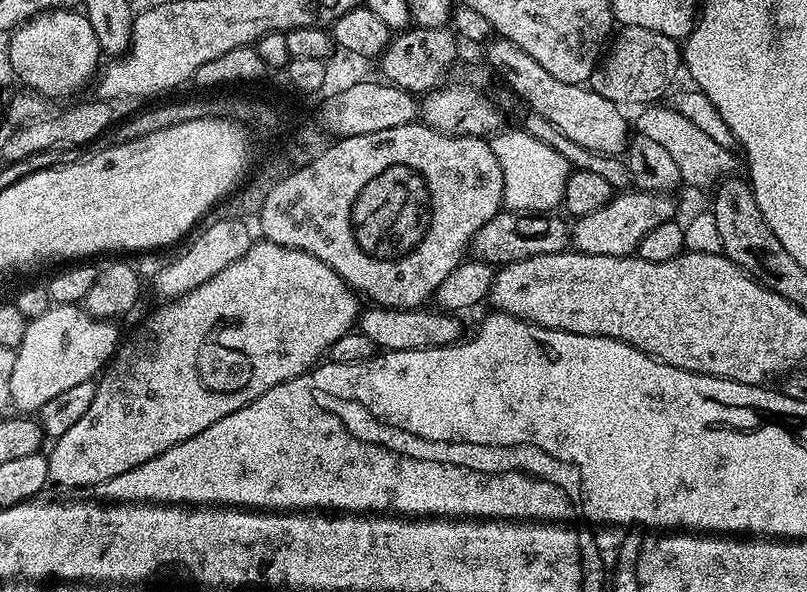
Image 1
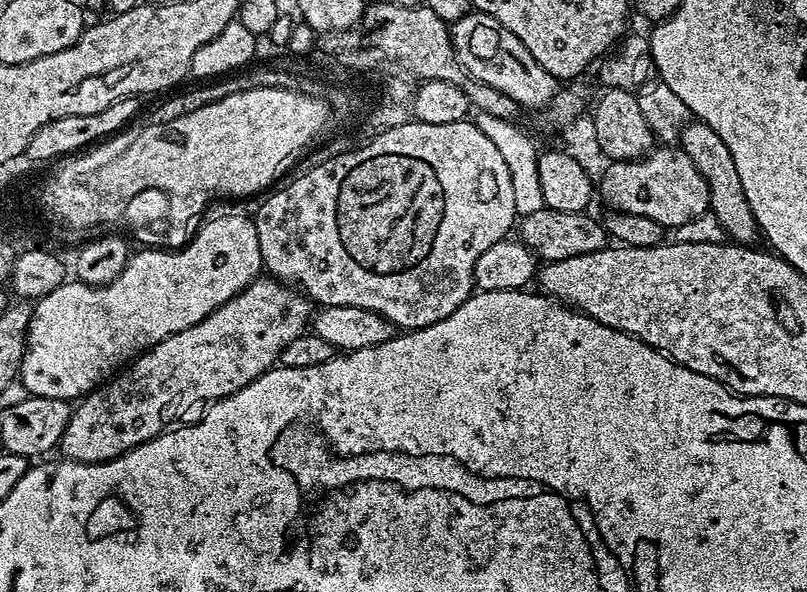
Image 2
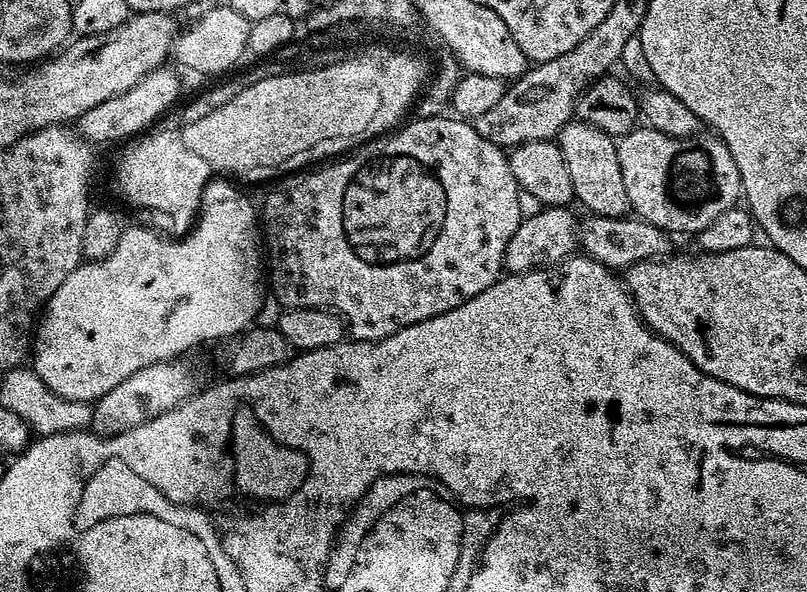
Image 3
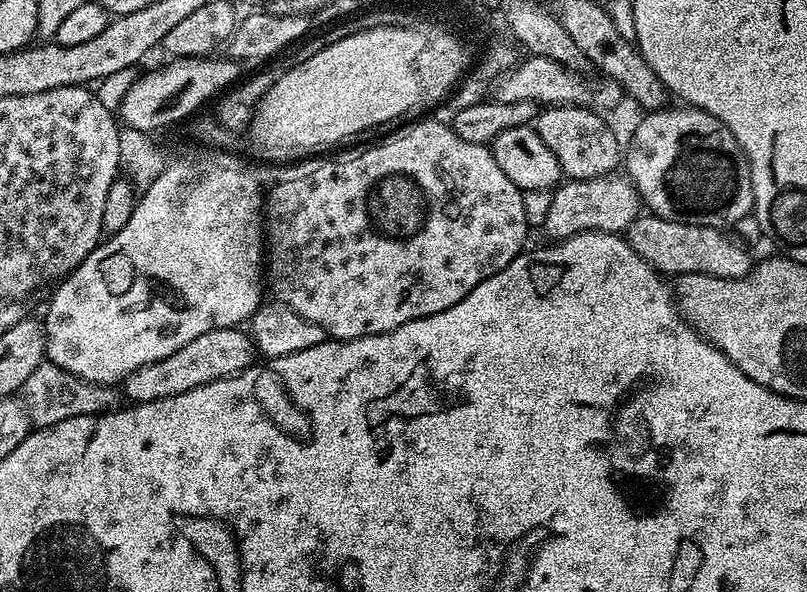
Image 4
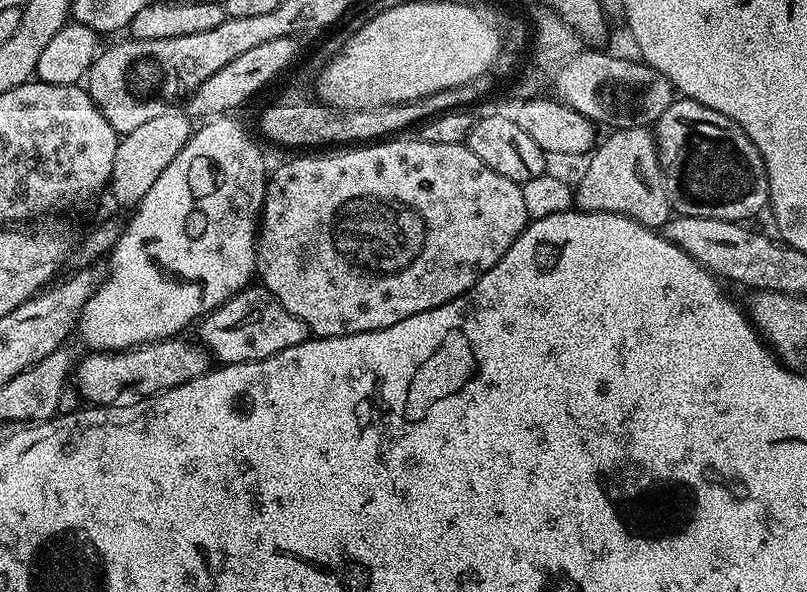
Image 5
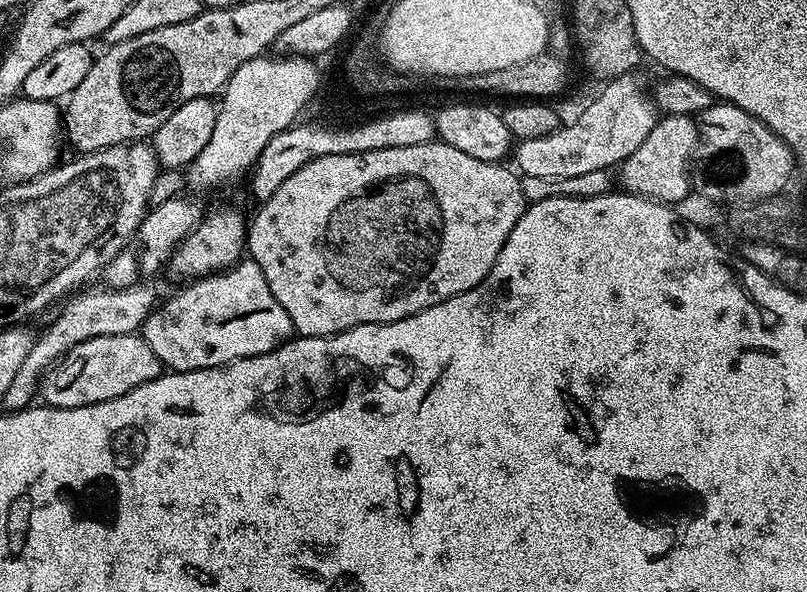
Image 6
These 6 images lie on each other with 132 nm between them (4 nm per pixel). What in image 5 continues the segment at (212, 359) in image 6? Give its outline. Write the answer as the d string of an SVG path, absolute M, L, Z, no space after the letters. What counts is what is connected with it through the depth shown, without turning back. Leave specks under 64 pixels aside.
M263 286L241 288L225 304L218 306L199 321L199 328L199 343L203 344L215 359L217 356L221 365L265 360L290 346L298 346L310 336L306 322L294 318L294 314L285 310Z

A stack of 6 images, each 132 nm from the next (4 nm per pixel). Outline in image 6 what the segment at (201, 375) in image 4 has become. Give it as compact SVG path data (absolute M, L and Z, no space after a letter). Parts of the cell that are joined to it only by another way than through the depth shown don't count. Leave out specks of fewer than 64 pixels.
M106 334L78 342L56 361L40 378L38 396L49 408L77 408L94 406L122 394L130 394L138 386L158 378L162 365L158 354L140 334Z

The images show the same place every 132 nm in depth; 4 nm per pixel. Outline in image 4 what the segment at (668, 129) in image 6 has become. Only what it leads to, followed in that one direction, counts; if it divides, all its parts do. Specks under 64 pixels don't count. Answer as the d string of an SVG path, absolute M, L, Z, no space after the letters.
M624 174L599 176L589 180L568 180L555 189L550 214L542 229L549 241L565 240L583 232L627 233L636 217L641 215L642 201L631 180Z

